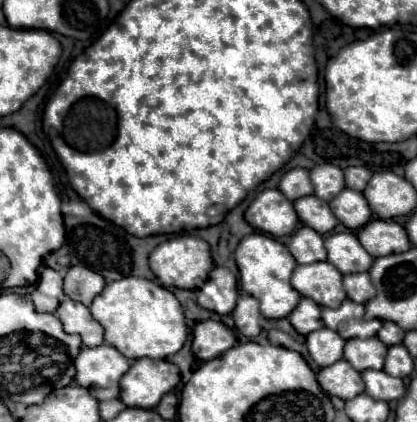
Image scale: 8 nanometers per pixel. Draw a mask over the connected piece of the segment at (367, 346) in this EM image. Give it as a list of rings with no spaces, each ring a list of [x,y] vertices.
[[[352,338],[346,342],[344,346],[344,358],[358,370],[382,370],[384,366],[384,354],[386,354],[386,346],[378,340],[378,338]]]

